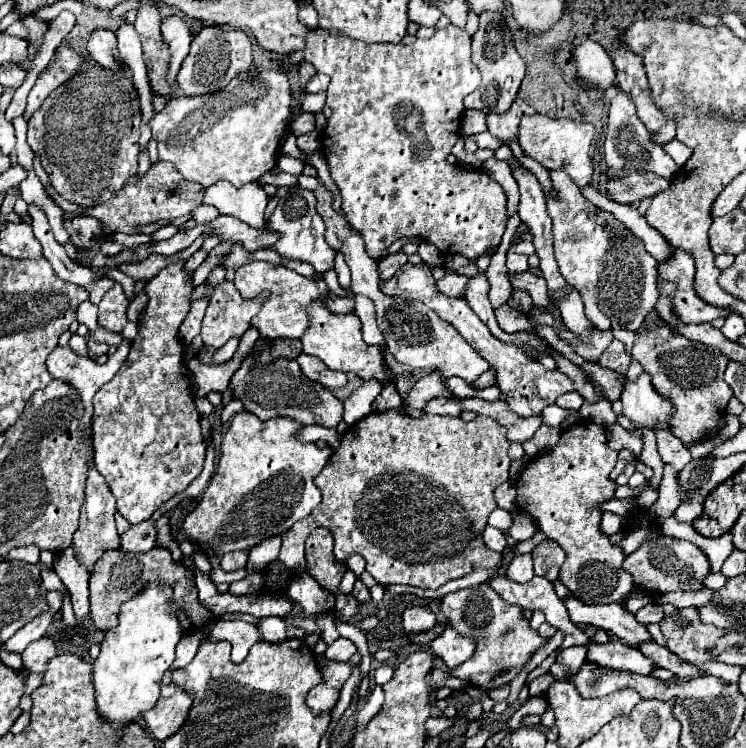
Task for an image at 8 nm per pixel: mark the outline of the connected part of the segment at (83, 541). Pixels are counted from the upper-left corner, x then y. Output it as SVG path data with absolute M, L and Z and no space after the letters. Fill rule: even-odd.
M89 464L89 478L87 478L87 488L85 488L85 504L81 508L81 518L79 518L79 528L73 536L73 548L77 550L77 558L85 568L93 568L97 558L109 550L109 548L119 548L119 534L115 528L113 514L115 510L115 496L111 494L109 486L105 484L105 478L95 470L93 464Z

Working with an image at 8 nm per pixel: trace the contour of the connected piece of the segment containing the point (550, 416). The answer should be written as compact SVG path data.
M553 404L553 406L547 406L547 408L543 410L543 424L559 426L561 422L565 422L567 416L569 416L569 410L563 410L563 408L559 408L557 404Z

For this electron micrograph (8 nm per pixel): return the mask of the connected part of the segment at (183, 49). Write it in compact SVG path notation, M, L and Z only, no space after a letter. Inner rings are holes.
M169 16L163 26L161 26L163 38L169 44L171 50L171 62L169 62L169 74L167 74L167 82L175 82L175 76L181 68L183 58L189 54L189 44L193 40L193 32L191 28L185 24L185 20L181 16Z

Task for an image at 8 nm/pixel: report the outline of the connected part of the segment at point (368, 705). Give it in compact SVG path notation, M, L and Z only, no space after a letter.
M375 686L367 698L367 702L363 704L363 708L359 710L357 714L357 724L355 724L355 730L363 730L365 728L365 722L369 722L383 706L383 688L381 686Z

